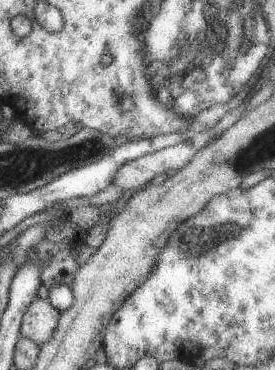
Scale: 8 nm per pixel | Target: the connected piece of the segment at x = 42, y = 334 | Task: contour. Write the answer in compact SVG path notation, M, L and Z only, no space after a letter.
M36 299L25 308L19 324L19 336L33 340L38 346L52 336L60 312L48 300Z

